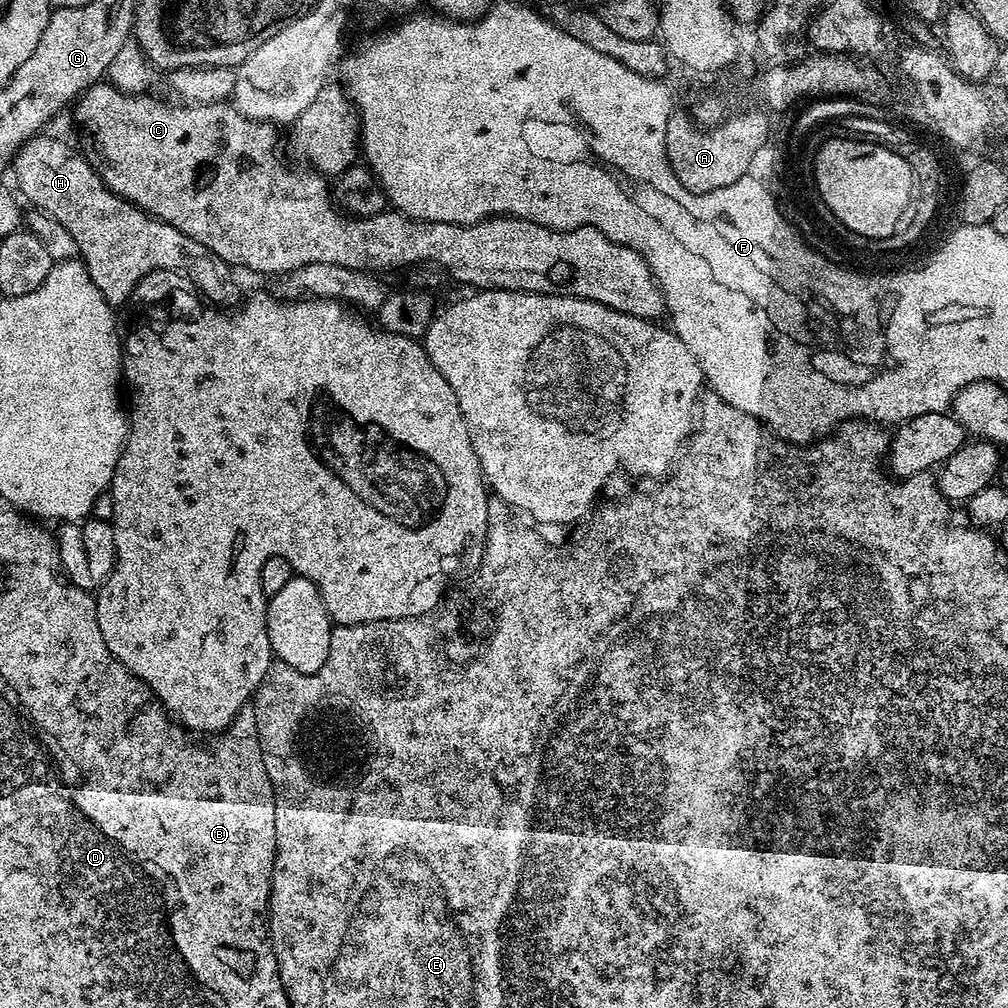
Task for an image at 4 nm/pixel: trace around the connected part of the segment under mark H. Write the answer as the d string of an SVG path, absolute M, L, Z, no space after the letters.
M37 134L20 145L20 151L11 161L10 172L16 175L16 184L20 187L19 195L21 197L24 195L32 203L33 209L52 216L58 222L62 222L62 226L66 226L67 232L74 237L79 259L84 261L94 286L98 286L106 303L113 306L127 305L131 301L134 286L138 286L138 282L146 278L146 274L163 268L181 277L188 276L189 282L205 296L201 297L209 305L221 310L232 310L241 303L242 295L240 296L240 288L236 285L237 273L233 265L215 256L210 249L202 246L202 242L194 242L194 238L182 234L182 230L174 230L174 226L155 220L149 212L142 211L137 204L123 200L118 194L111 192L106 182L102 182L100 175L77 149L76 153L66 141L44 135Z

